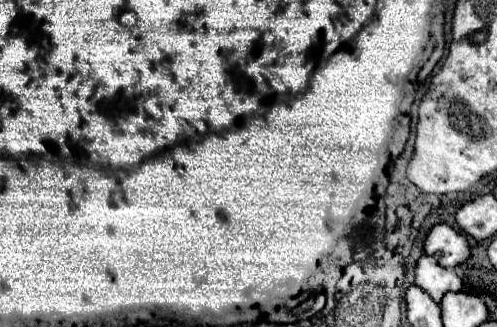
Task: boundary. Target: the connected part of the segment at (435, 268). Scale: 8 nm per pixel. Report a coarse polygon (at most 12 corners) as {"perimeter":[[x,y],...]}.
{"perimeter":[[423,255],[417,279],[437,303],[445,293],[463,291],[465,283],[453,269]]}

